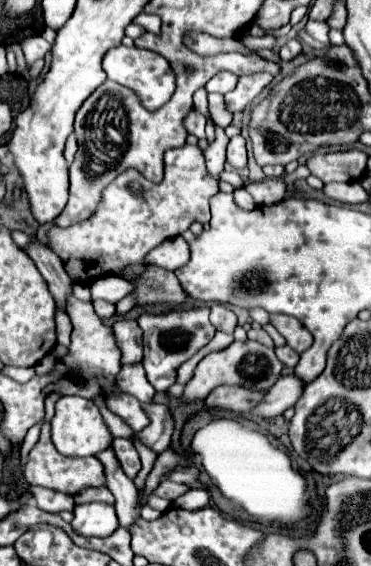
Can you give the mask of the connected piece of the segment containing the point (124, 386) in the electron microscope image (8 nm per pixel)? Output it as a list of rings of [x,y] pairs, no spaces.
[[[142,364],[140,366],[122,366],[122,370],[116,376],[116,384],[122,392],[138,398],[140,402],[150,402],[156,394],[154,386],[146,378]]]

